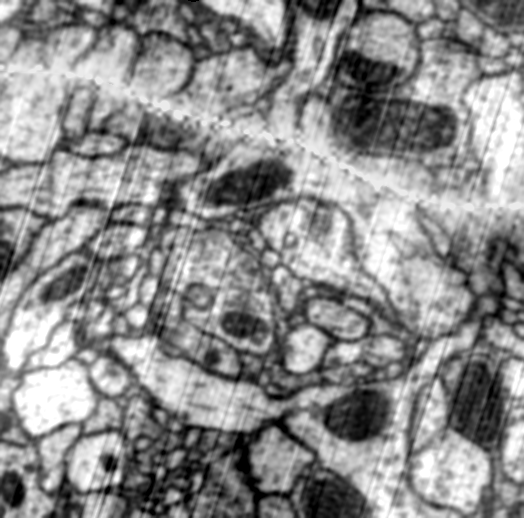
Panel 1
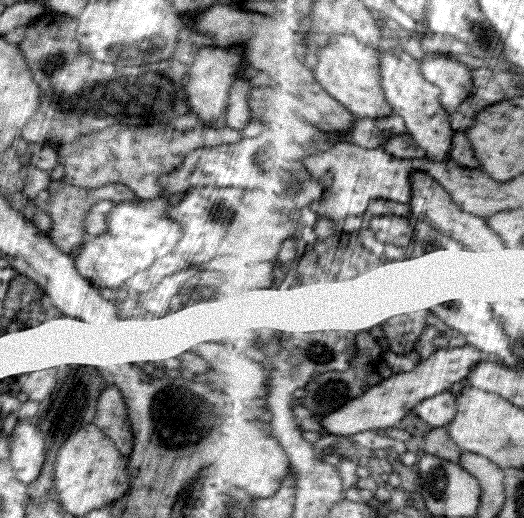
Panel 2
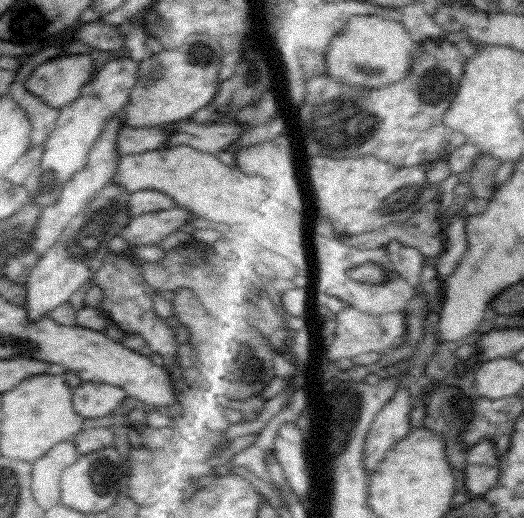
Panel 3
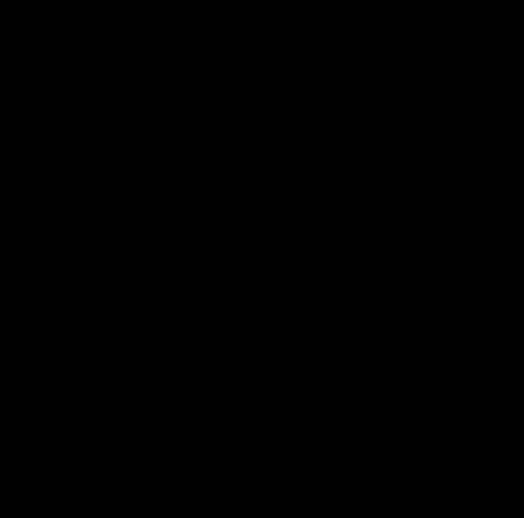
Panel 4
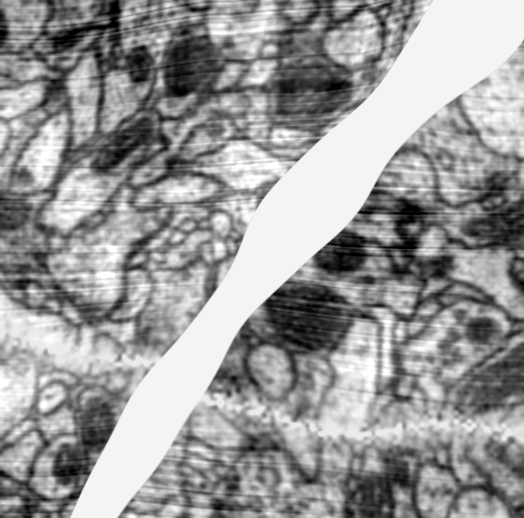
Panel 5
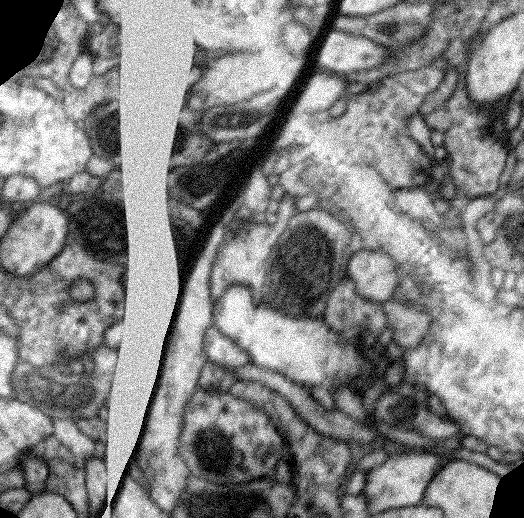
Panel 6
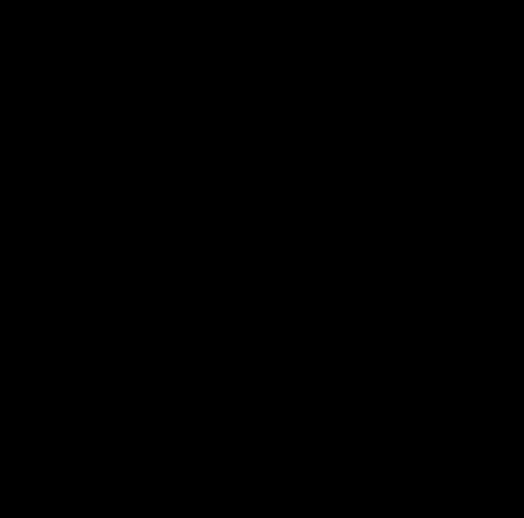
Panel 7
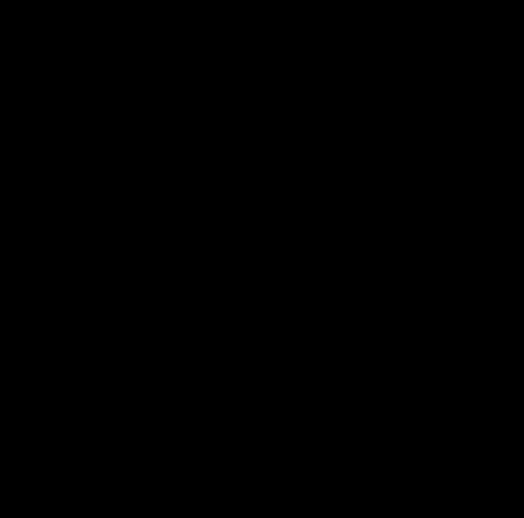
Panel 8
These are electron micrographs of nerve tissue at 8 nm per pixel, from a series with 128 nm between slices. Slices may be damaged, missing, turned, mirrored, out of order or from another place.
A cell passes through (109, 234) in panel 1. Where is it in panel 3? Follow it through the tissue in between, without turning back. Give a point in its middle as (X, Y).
(148, 229)

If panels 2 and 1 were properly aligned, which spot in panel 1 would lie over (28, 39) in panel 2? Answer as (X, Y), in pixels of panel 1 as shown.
(465, 64)

